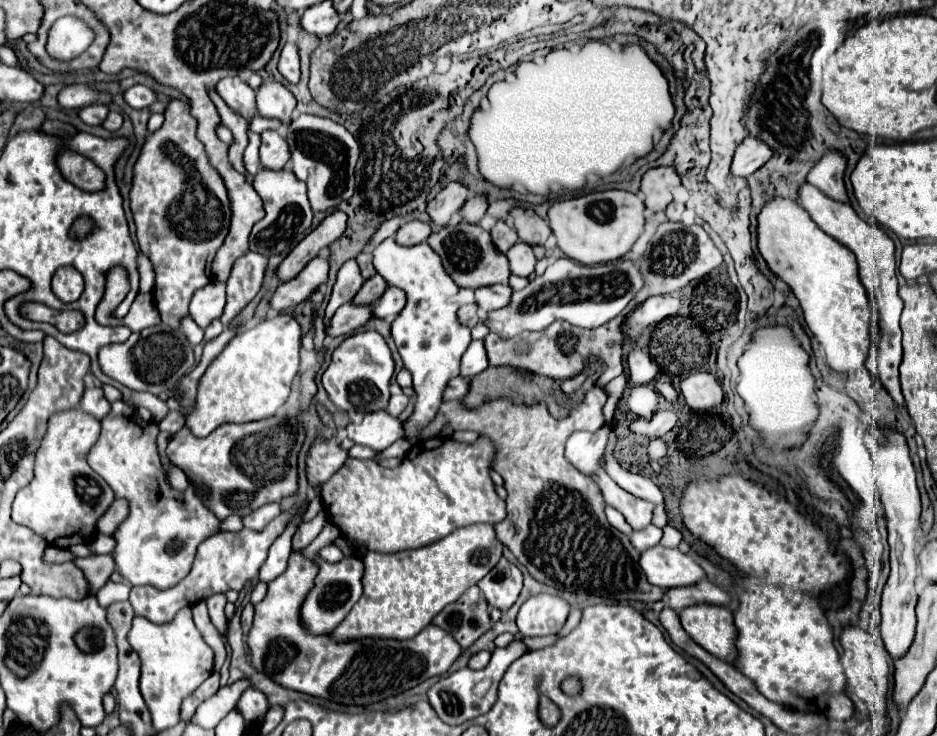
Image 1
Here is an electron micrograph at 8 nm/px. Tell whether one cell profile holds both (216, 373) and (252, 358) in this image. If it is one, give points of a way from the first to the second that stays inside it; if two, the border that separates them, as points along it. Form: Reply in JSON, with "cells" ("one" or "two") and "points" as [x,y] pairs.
{"cells":"one","points":[[234,362]]}

